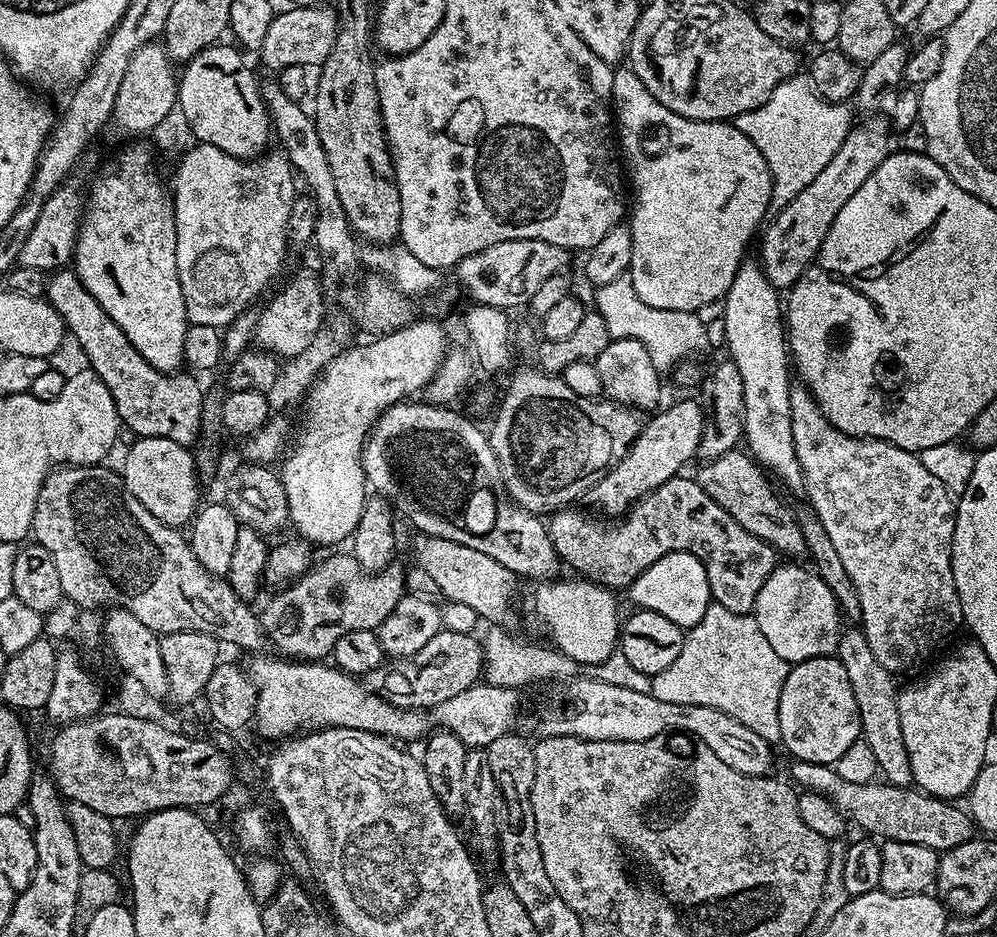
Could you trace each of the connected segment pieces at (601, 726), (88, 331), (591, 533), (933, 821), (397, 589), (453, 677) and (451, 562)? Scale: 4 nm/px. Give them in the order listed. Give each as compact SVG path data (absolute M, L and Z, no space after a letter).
M595 676L571 679L567 684L568 698L572 707L562 710L558 706L546 707L538 716L539 737L545 736L574 736L590 741L645 741L658 734L680 732L690 735L706 743L715 755L730 769L751 776L767 776L773 769L774 748L766 739L759 737L750 727L744 726L737 719L724 714L722 710L715 710L710 706L694 706L693 703L674 703L659 701L652 694L639 694L634 690L623 689L622 686L613 686L602 682Z
M57 270L47 277L46 280L46 299L49 304L53 304L56 307L56 312L64 319L65 329L69 333L72 332L76 335L78 343L84 347L84 356L86 359L87 367L91 368L93 372L98 374L98 378L102 378L102 382L106 382L106 390L110 390L110 398L114 398L114 406L118 410L120 415L120 423L125 429L128 428L133 432L133 437L139 438L142 436L149 436L150 438L170 438L170 442L178 442L185 446L192 446L201 439L200 434L200 400L202 393L202 385L195 380L197 377L184 376L185 374L169 374L167 372L159 372L154 370L154 366L150 366L150 362L146 362L146 358L142 358L142 354L138 354L138 350L134 350L134 342L130 342L130 338L126 338L126 334L122 334L122 330L118 330L118 322L114 322L110 318L110 314L106 314L106 310L102 310L102 306L98 306L98 302L94 302L94 298L85 290L82 286L80 279L76 277L75 271L72 270Z
M684 474L672 476L666 482L662 482L662 486L637 500L626 515L615 522L595 520L584 512L575 512L575 507L572 506L557 510L551 513L547 521L550 542L557 556L567 567L569 564L576 571L573 573L577 577L593 580L596 584L613 590L631 588L641 574L650 570L650 566L654 566L658 558L666 558L666 554L675 552L694 554L694 558L698 558L698 562L706 566L706 578L712 587L713 601L726 606L726 610L731 610L734 614L747 616L758 598L758 590L762 590L762 582L766 582L766 578L770 578L770 574L775 570L778 554L769 544L762 542L762 538L754 538L754 534L738 526L732 515L722 510L722 506L718 506L718 502L714 502L714 498L710 498L710 494L702 490L702 486L695 478L688 477L687 480L686 476Z
M793 759L790 780L797 789L822 794L837 808L840 815L852 820L861 828L861 833L871 834L881 841L910 842L914 846L930 846L930 850L941 854L954 846L973 839L974 825L971 816L959 803L940 800L927 792L900 788L897 784L873 782L859 784L838 778L835 767L830 764L806 762Z
M351 554L328 556L321 564L313 563L298 579L281 587L264 612L259 613L267 643L273 644L281 657L296 662L320 662L331 657L342 634L379 629L406 595L406 572L398 564L393 562L373 574L364 572Z
M441 630L418 650L418 654L407 658L396 658L383 666L367 672L362 683L374 694L399 708L431 710L442 702L470 690L470 686L481 679L484 671L484 646L475 635Z
M423 534L415 538L417 540L412 544L416 551L415 563L426 570L430 578L434 578L439 595L445 596L445 601L470 606L481 621L489 620L489 625L500 626L505 623L504 619L512 612L512 587L518 584L518 580L510 570L506 570L506 566L502 566L502 562L494 562L494 558L470 546L462 546L462 542L450 542L446 538Z

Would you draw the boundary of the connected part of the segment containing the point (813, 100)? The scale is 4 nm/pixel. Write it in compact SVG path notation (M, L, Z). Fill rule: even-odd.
M797 74L782 81L770 94L770 98L766 98L766 102L762 106L758 106L746 114L735 116L736 128L742 130L742 134L746 134L746 138L750 138L750 142L754 142L754 146L758 146L758 150L762 150L762 158L766 158L766 166L770 166L772 175L771 207L773 209L784 208L804 187L814 181L814 178L821 173L822 168L830 162L834 154L837 154L850 129L848 107L847 103L831 104L828 100L821 100L807 75Z

